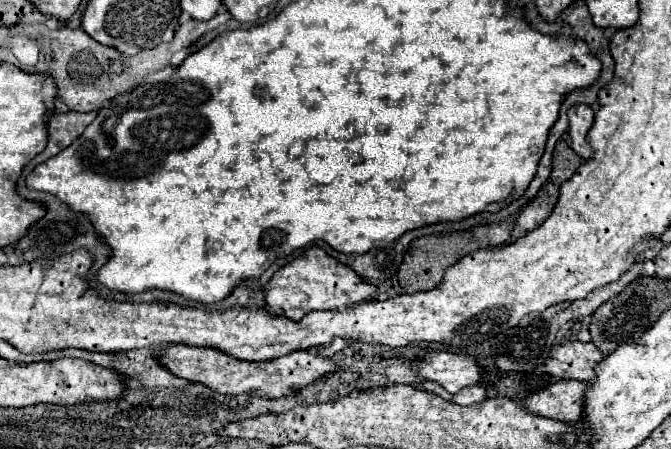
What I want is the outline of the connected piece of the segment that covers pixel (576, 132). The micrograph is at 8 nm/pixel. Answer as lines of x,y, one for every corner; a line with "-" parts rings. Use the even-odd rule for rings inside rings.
575,106
571,108
569,112
569,120
571,120
571,126
569,126
569,138
571,138
571,148
583,158
583,160
591,160
593,156
593,150
587,142
587,132
591,130
593,126
593,120
595,120
595,114
589,106

